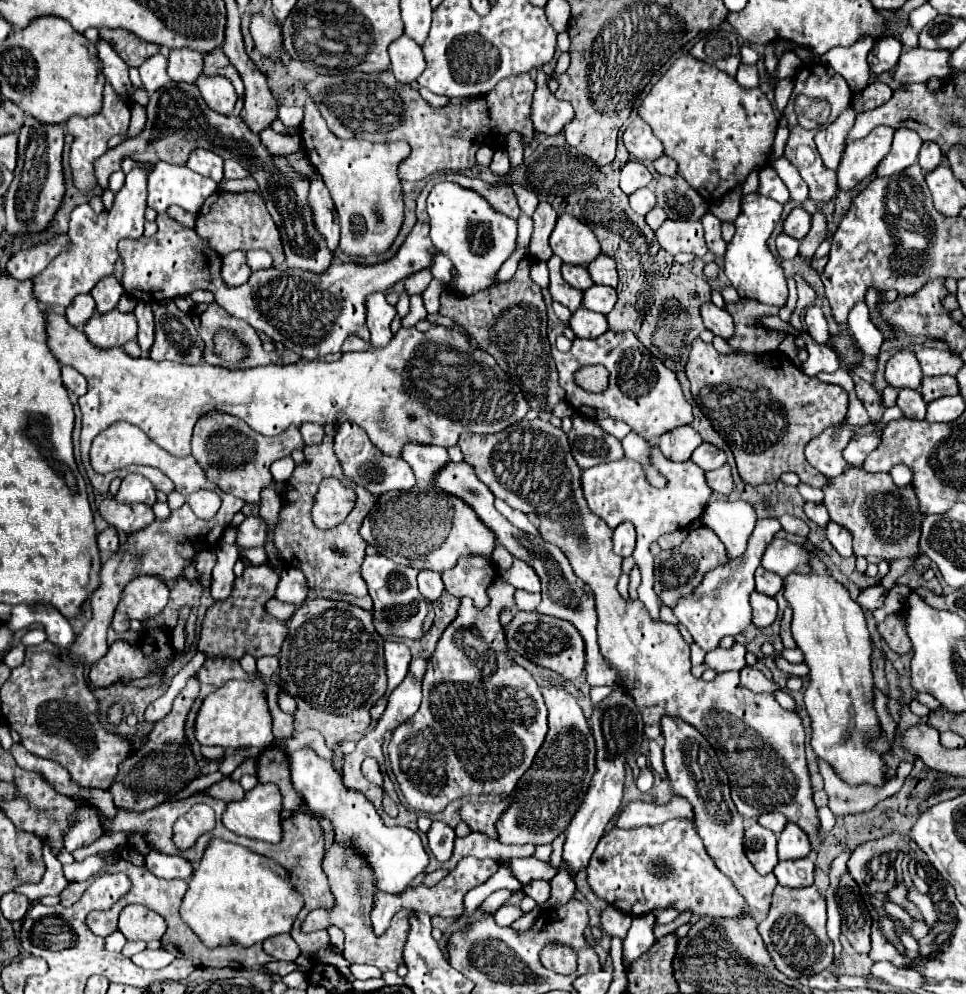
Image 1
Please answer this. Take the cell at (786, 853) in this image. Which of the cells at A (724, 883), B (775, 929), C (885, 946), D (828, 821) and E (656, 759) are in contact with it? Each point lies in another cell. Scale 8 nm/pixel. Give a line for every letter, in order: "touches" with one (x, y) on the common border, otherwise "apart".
A: apart
B: apart
C: apart
D: apart
E: apart

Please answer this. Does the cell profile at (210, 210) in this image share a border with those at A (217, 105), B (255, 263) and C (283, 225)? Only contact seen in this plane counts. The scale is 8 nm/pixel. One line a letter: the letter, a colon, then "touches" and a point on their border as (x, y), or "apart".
A: apart
B: touches (265, 251)
C: touches (277, 228)

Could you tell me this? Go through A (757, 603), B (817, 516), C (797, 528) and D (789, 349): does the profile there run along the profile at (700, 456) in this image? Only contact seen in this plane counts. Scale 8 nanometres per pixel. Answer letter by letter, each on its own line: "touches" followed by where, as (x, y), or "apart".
A: apart
B: apart
C: apart
D: apart

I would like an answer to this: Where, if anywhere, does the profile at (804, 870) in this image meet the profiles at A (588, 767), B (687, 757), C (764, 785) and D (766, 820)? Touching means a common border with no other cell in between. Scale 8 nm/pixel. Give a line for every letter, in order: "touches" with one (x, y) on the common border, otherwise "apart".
A: apart
B: touches (775, 877)
C: apart
D: apart

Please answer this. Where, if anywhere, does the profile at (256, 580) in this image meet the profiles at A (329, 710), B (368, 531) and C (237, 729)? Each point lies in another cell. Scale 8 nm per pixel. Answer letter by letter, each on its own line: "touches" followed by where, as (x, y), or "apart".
A: touches (284, 639)
B: apart
C: touches (249, 655)

